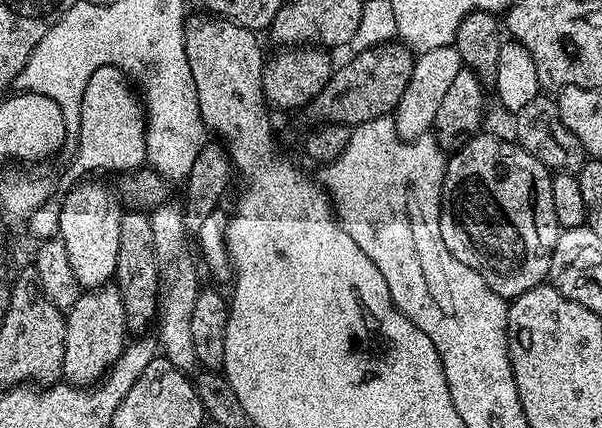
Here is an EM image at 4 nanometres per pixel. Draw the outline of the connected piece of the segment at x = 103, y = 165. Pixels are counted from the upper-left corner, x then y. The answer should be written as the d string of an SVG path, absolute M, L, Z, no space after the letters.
M111 65L97 68L90 76L79 109L77 152L65 172L70 185L78 185L86 177L85 172L99 169L127 174L146 163L146 113L126 80L129 80L126 71Z

